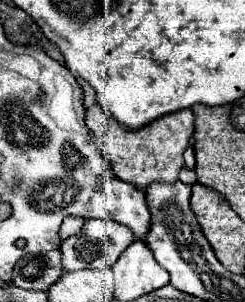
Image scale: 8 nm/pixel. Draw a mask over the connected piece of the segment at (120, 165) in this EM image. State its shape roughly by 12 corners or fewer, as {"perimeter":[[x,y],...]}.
{"perimeter":[[104,108],[86,126],[114,174],[146,188],[178,180],[194,134],[184,108],[140,130]]}

